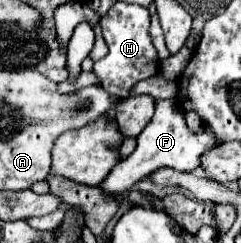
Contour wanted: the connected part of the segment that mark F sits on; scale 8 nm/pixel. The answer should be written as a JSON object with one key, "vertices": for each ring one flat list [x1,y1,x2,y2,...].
{"vertices":[[155,99,155,115,151,121,145,125,145,129,137,137,137,147,135,151,119,161,111,175,99,185,103,191,111,191,113,195,123,195,125,191,131,189,133,183,145,179,151,171,157,171,159,167,175,167,179,171,193,171,201,167,201,157,215,149,219,145,215,133,211,131,209,125,201,125,199,131,191,131,185,121,185,111,179,107,177,99]]}

